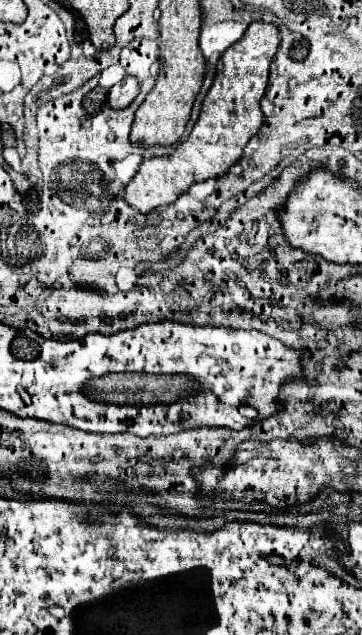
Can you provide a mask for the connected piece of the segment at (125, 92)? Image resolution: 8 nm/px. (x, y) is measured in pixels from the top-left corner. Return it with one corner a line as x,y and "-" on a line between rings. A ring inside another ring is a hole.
126,76
122,82
114,84
114,86
108,90
108,104
110,104
110,108
114,108
114,110
126,108
126,106
136,98
138,90
140,90
138,80
132,78
132,76

